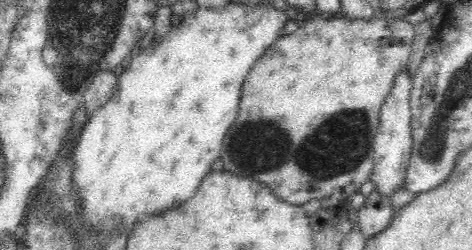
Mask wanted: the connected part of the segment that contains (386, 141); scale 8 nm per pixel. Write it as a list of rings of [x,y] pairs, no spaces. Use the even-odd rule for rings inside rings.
[[[402,69],[399,77],[394,81],[394,87],[390,91],[390,95],[384,101],[380,109],[380,125],[373,139],[373,150],[375,155],[375,163],[373,172],[371,173],[372,184],[374,184],[374,192],[384,196],[384,198],[392,197],[394,191],[405,189],[406,171],[408,163],[410,163],[413,137],[411,134],[411,109],[409,106],[412,78],[405,69]]]

